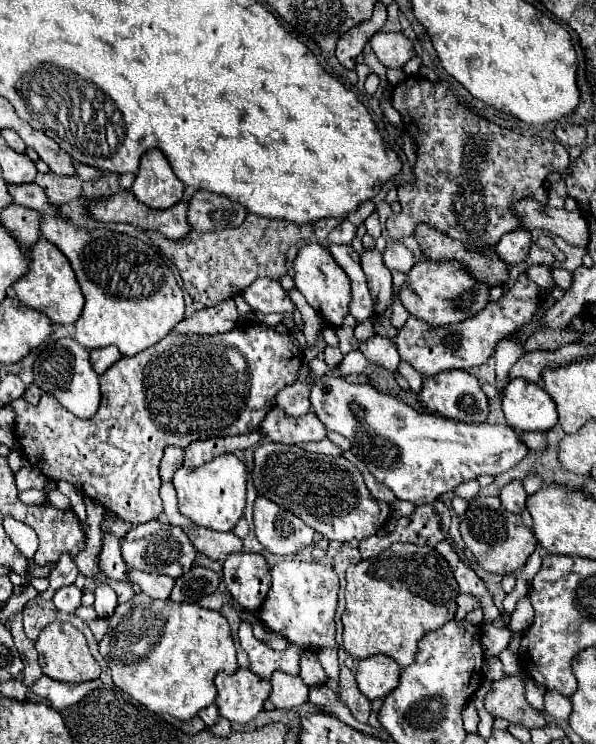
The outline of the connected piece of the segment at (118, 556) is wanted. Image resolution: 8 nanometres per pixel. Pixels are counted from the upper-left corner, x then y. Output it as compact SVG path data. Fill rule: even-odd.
M102 532L100 568L102 568L102 572L104 572L108 578L122 580L122 582L128 580L128 576L126 576L128 570L126 570L126 566L124 566L122 552L120 552L120 542L118 542L114 536L104 534L104 532Z

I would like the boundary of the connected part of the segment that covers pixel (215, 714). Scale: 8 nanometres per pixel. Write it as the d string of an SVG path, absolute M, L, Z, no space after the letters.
M210 704L210 706L206 706L204 710L200 710L200 712L198 712L198 716L206 722L206 726L212 726L212 724L216 724L216 722L218 722L220 712L218 712L218 706L216 706L216 704Z

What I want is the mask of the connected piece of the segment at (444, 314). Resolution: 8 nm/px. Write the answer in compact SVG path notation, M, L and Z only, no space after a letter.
M418 260L408 274L408 284L400 290L400 300L410 314L426 320L428 324L446 326L482 312L482 308L490 302L490 286L484 282L480 284L480 280L476 280L470 270L456 260Z

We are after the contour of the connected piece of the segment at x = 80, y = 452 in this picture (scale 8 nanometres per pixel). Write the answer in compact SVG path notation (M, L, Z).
M242 322L238 328L234 328L232 332L226 334L218 334L218 336L182 336L176 332L170 332L164 340L160 340L158 344L142 350L140 354L132 356L132 358L120 358L114 366L110 366L102 376L100 376L100 408L98 412L88 418L82 420L74 414L70 414L54 396L50 394L42 394L40 402L36 406L28 404L24 398L18 398L14 402L10 402L14 416L14 436L16 442L20 444L20 450L24 452L26 460L30 464L34 464L36 468L42 470L42 474L48 480L66 480L72 486L76 486L86 498L96 500L98 504L102 504L106 510L112 510L118 518L122 518L128 524L144 524L150 520L158 520L158 516L162 514L162 500L158 496L160 490L160 474L158 474L158 464L162 458L162 450L166 446L178 446L178 448L186 448L188 444L192 444L194 440L206 440L206 438L216 438L216 436L234 436L234 434L248 434L248 432L256 432L260 422L264 420L264 416L276 406L274 396L278 394L278 390L282 390L288 384L296 382L296 374L298 368L302 366L302 350L294 348L294 338L290 334L280 334L274 328L266 326L266 324L256 324L256 322Z

